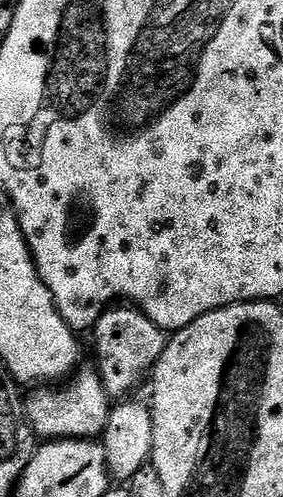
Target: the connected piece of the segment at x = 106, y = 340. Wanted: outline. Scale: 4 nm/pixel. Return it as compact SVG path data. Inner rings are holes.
M111 305L103 311L102 315L92 328L94 335L94 351L98 354L98 364L96 370L98 376L102 378L104 389L110 394L111 400L122 401L133 396L134 391L142 383L142 378L147 378L148 373L153 372L154 366L158 364L158 359L164 353L168 342L167 332L158 327L142 311L133 305Z

